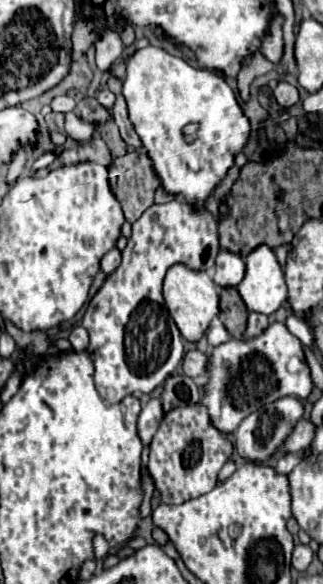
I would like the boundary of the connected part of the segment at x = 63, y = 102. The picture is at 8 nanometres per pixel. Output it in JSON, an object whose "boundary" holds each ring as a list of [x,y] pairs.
{"boundary":[[[61,95],[61,97],[55,97],[51,101],[51,109],[53,111],[59,111],[59,113],[67,113],[67,111],[73,111],[75,109],[75,99],[71,99],[69,95]]]}

